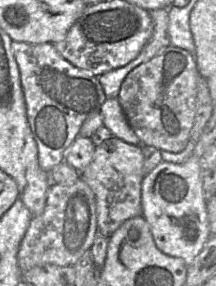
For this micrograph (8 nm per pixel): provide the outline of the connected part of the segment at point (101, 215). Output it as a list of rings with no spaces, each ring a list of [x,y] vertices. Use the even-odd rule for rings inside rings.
[[[116,137],[96,146],[92,161],[81,176],[96,198],[98,233],[110,237],[126,220],[142,215],[143,164],[142,146],[129,144]]]

